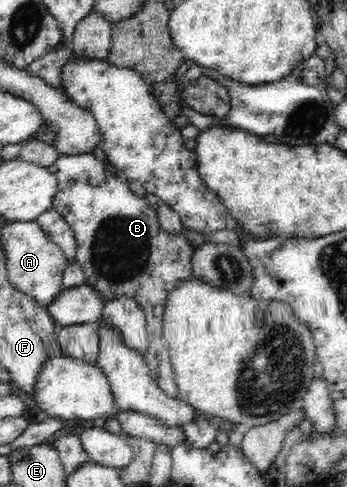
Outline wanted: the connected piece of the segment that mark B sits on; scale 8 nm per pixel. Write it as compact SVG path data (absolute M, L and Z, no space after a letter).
M92 153L60 156L51 167L46 169L58 180L58 190L52 207L63 216L74 231L77 240L75 259L85 271L85 284L99 292L105 301L111 301L121 296L136 299L146 318L148 347L144 360L148 371L163 392L177 398L178 390L174 372L162 332L164 303L167 301L167 296L181 281L193 276L191 260L195 248L191 246L183 234L174 234L163 230L158 221L157 208L149 205L142 191L131 187L122 176L107 171L105 165Z

